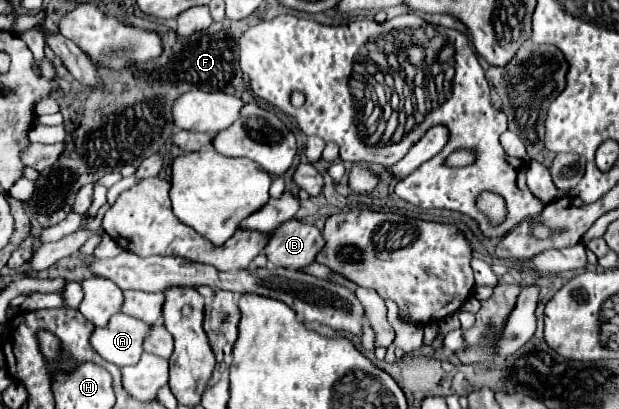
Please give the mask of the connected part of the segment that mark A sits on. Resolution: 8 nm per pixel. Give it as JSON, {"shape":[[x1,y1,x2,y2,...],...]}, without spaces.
{"shape":[[117,313,107,327,97,327,93,331,91,345,105,361,115,363,117,367,135,365,143,355,143,341,149,329,151,325,145,321]]}

